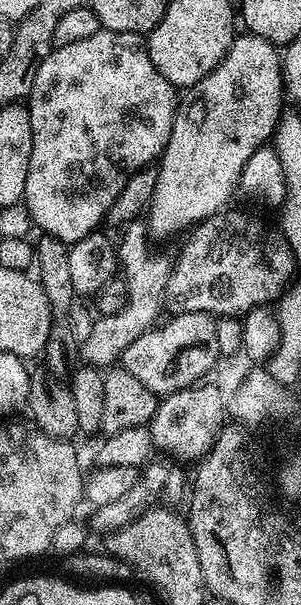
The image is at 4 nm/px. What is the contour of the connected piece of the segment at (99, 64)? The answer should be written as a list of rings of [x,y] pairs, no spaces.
[[[101,28],[87,40],[78,40],[75,44],[55,47],[52,54],[46,56],[46,60],[42,60],[42,64],[34,76],[34,84],[27,96],[26,105],[30,112],[30,128],[34,132],[34,148],[30,152],[30,172],[26,172],[26,192],[23,203],[30,212],[32,225],[37,231],[65,244],[71,244],[93,233],[99,227],[96,225],[107,219],[110,204],[114,204],[114,200],[118,200],[118,192],[122,192],[128,175],[133,170],[141,170],[143,166],[153,165],[163,154],[164,146],[170,140],[170,132],[174,124],[178,105],[178,90],[177,87],[169,84],[166,76],[162,76],[162,72],[158,72],[158,68],[154,68],[154,60],[150,60],[145,35],[134,32],[114,32]]]

